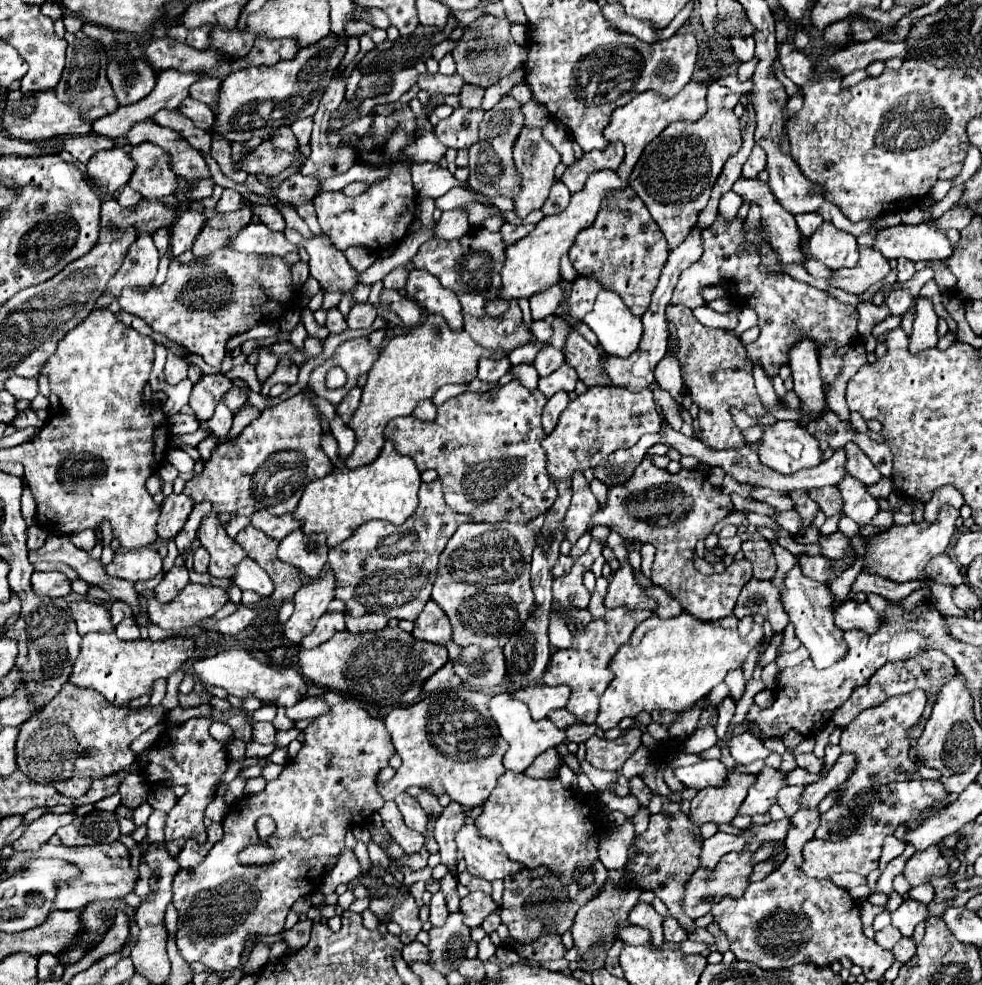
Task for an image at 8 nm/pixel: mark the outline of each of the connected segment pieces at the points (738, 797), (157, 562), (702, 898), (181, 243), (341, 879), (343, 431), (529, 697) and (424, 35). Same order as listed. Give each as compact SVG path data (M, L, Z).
M731 772L727 786L705 788L691 800L691 822L731 822L743 804L749 786L755 782L755 774Z
M151 548L137 550L115 550L113 560L107 564L107 574L131 582L149 580L161 572L161 556Z
M743 850L743 852L729 852L729 854L725 854L711 872L699 868L691 876L691 882L687 884L687 894L683 896L683 910L685 910L685 914L689 918L699 918L699 916L707 914L711 910L711 906L717 904L723 896L739 898L745 892L745 888L749 886L749 878L751 878L753 866L755 866L753 864L753 852Z
M185 210L175 220L175 226L171 228L173 230L173 234L171 234L171 252L173 252L175 258L181 256L183 252L191 250L195 234L199 234L199 226L203 226L203 222L205 222L205 216L201 216L195 210Z
M345 848L341 854L339 854L339 860L335 864L333 870L329 870L321 882L321 892L323 894L333 894L335 888L339 884L349 884L351 880L355 880L361 872L361 866L357 862L357 856Z
M337 414L335 420L330 424L331 433L338 443L338 454L341 460L345 460L355 447L355 434L354 432L343 423L340 416Z
M535 684L535 686L521 688L521 690L513 692L511 696L529 706L533 720L541 720L551 710L567 706L569 696L571 696L571 688L569 686L555 686L553 688L553 686L545 686L545 684Z
M449 16L445 28L437 28L433 30L433 26L421 26L421 36L399 36L395 42L385 40L381 44L377 44L371 52L365 52L363 58L357 62L357 66L361 68L361 74L367 76L371 74L385 74L391 68L391 74L403 70L403 68L415 68L415 64L419 62L427 62L427 58L431 58L431 50L443 42L451 38L451 32L459 26L455 16Z

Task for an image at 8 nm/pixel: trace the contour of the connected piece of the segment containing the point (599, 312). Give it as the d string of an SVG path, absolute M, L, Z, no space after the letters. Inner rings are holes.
M601 290L597 294L593 310L585 314L583 322L597 334L603 352L611 356L631 356L643 334L641 318L633 316L623 300L611 290Z

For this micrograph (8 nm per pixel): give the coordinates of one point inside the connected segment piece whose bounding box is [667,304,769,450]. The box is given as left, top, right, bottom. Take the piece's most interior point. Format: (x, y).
(716, 372)

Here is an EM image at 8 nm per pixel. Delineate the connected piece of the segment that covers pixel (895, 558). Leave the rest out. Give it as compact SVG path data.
M943 506L939 510L939 516L933 522L921 520L921 522L909 522L905 526L893 526L891 530L887 530L885 534L877 534L875 538L871 538L871 542L867 542L867 550L865 550L865 568L869 568L871 574L879 574L883 578L895 580L895 582L909 582L909 580L919 580L923 584L927 584L927 588L931 590L931 598L933 598L933 606L941 612L941 614L957 614L957 616L965 616L965 612L961 608L957 608L951 600L951 586L935 586L931 582L931 578L925 574L925 566L931 558L939 556L941 552L945 552L947 544L951 542L951 536L955 534L957 522L959 518L959 510L955 510L953 506Z

